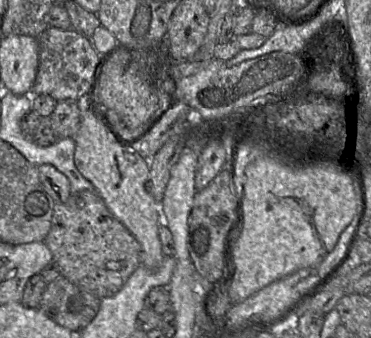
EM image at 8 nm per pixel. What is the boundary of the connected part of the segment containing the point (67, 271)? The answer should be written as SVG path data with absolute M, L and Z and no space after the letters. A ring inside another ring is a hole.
M96 191L73 192L63 204L55 204L52 225L44 243L53 255L62 276L99 299L115 295L141 264L141 245L117 220Z

